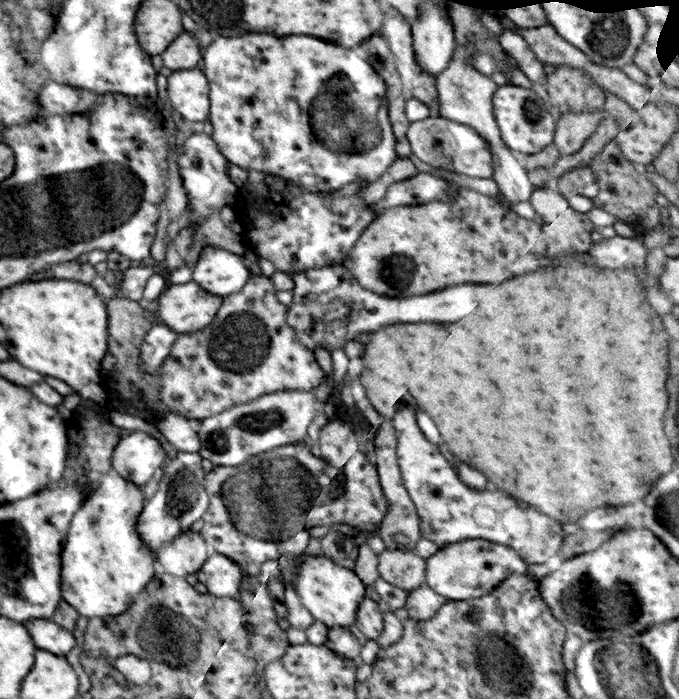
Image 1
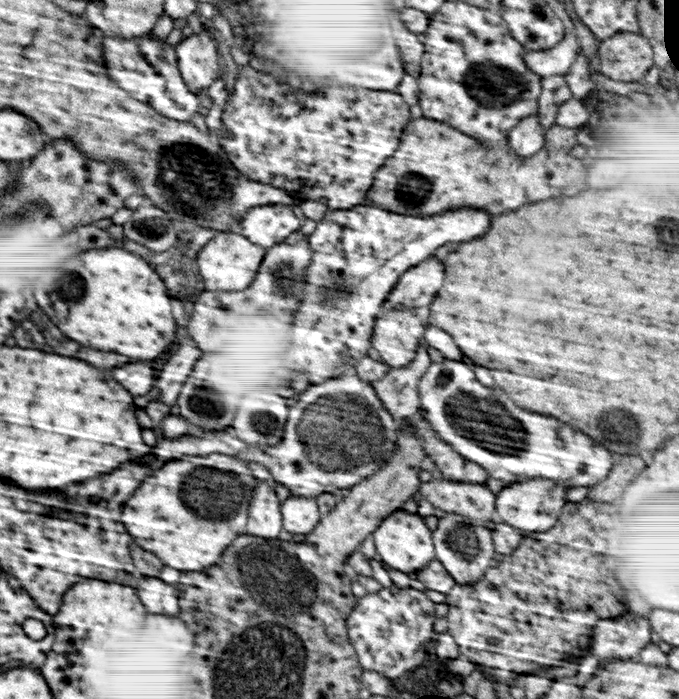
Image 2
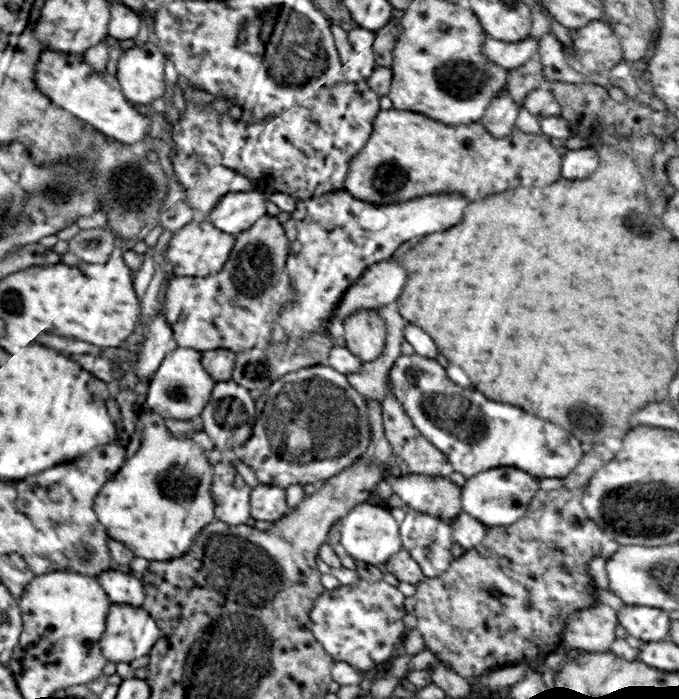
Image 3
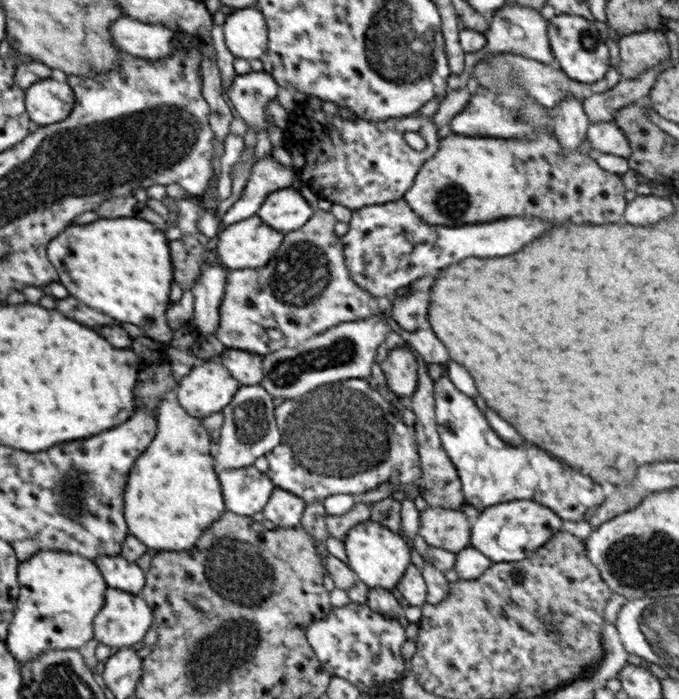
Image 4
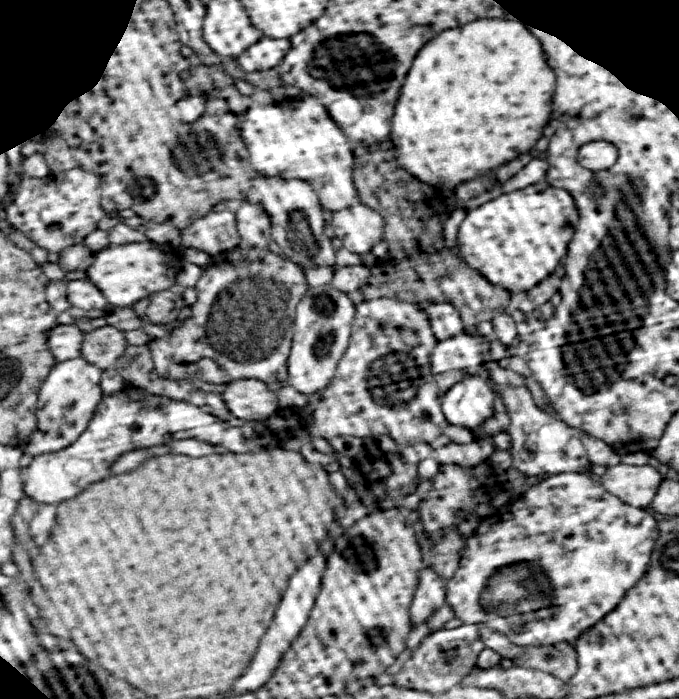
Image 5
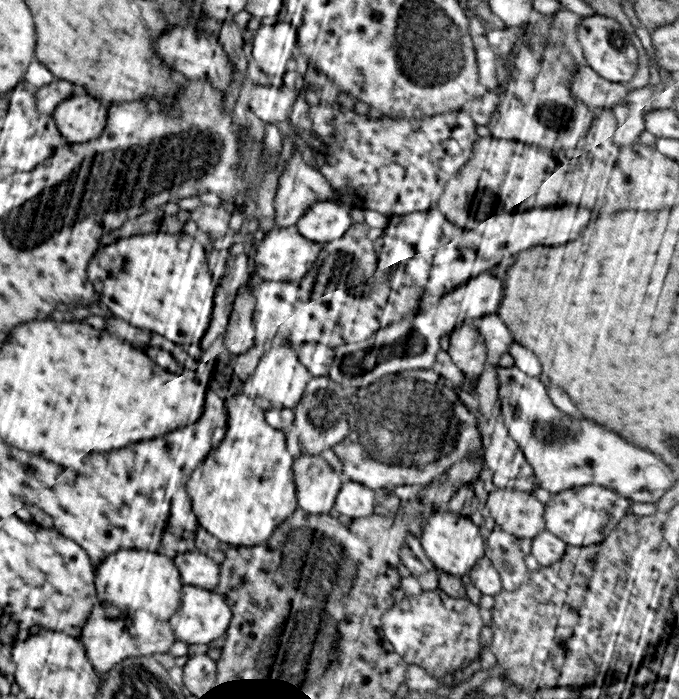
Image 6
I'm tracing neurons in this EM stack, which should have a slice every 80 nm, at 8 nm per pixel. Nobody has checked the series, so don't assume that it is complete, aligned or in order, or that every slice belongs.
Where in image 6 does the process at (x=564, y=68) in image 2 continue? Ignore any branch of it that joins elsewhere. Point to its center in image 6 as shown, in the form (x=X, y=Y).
(x=592, y=90)

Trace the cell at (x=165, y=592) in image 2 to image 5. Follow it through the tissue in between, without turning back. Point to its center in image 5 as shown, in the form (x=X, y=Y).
(x=264, y=54)

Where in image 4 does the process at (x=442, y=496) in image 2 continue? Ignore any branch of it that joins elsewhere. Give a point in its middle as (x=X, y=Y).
(x=449, y=530)

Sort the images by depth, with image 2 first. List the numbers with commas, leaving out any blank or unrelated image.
2, 3, 6, 4, 1, 5

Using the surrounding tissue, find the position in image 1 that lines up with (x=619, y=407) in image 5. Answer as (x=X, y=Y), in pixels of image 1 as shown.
(x=136, y=146)

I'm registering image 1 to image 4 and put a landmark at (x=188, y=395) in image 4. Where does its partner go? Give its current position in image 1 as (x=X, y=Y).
(x=123, y=456)

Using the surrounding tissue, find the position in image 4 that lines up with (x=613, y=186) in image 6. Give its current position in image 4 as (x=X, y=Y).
(x=551, y=201)

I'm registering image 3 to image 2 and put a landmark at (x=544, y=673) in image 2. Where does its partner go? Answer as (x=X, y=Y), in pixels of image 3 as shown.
(x=510, y=663)

